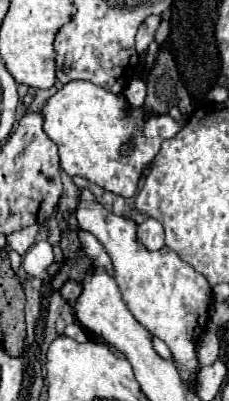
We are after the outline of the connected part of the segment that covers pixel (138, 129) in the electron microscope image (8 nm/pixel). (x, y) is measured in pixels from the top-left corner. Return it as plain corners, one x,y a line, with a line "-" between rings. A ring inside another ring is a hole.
85,80
67,82
57,94
53,94
43,106
43,130
59,148
59,166
69,176
83,176
89,182
99,184
101,188
119,194
119,196
135,196
137,182
147,164
157,156
161,142
173,138
183,120
173,120
169,114
151,116
143,120
143,110
133,108
125,112
125,98
119,94
111,94
101,86
95,86
-
133,138
135,150
131,156
121,156
121,146

